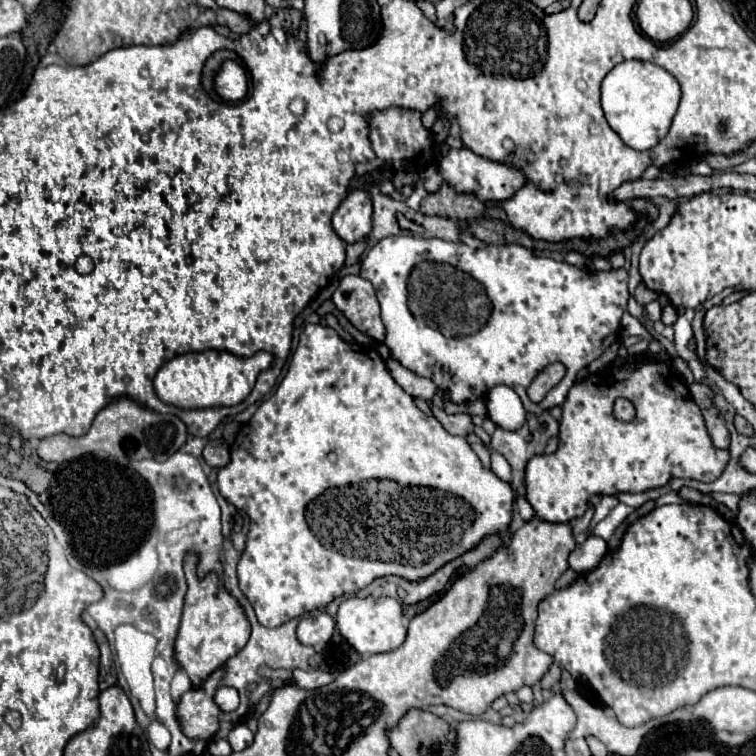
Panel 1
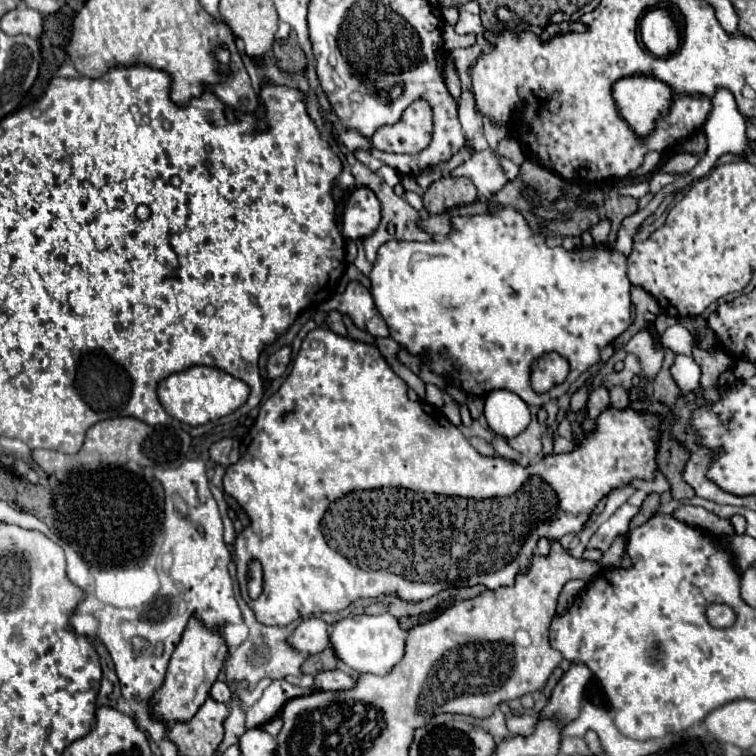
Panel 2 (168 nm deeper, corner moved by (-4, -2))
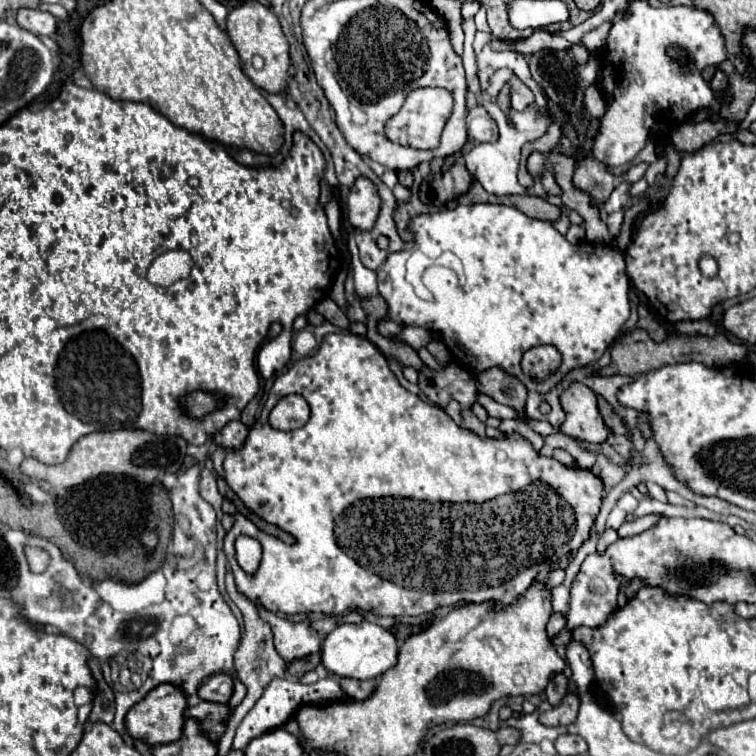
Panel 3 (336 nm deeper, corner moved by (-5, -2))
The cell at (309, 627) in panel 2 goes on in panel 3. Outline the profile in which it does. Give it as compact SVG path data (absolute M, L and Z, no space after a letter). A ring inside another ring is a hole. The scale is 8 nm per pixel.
M257 605L257 611L271 625L275 637L275 649L285 661L301 659L321 649L319 633L309 623L293 623L281 619L261 605Z

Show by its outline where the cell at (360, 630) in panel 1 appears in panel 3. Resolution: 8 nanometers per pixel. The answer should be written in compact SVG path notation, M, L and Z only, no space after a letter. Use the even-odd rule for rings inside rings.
M343 623L331 631L321 645L321 663L333 677L351 679L377 679L397 663L397 641L395 635L373 623Z

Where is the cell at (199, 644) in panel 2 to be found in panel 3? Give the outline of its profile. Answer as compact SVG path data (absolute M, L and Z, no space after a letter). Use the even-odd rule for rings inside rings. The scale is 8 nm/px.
M169 683L159 685L143 701L139 701L135 707L131 707L131 711L127 713L127 719L125 719L127 733L133 739L141 739L151 747L173 743L183 733L183 723L185 723L183 711L185 711L185 707L187 707L187 697L183 695L183 691L179 691L177 687L173 687Z

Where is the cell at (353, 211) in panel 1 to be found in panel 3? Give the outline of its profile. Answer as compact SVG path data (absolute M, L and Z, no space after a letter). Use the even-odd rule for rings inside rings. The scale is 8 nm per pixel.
M359 177L351 187L347 199L351 225L355 229L371 229L379 215L379 207L381 199L377 195L377 187L367 177Z

